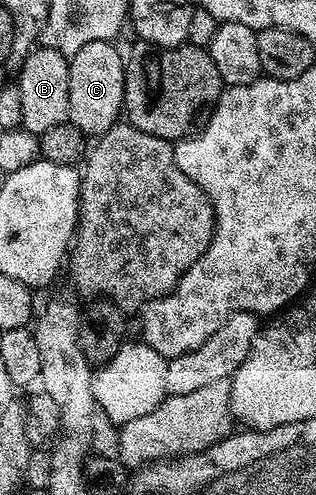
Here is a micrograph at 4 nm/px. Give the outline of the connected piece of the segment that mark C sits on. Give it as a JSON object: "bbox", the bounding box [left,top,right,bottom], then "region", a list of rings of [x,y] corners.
{"bbox":[69,41,125,137],"region":[[[91,41],[69,59],[69,122],[85,137],[106,135],[119,122],[125,106],[125,60],[121,59],[112,42]]]}

